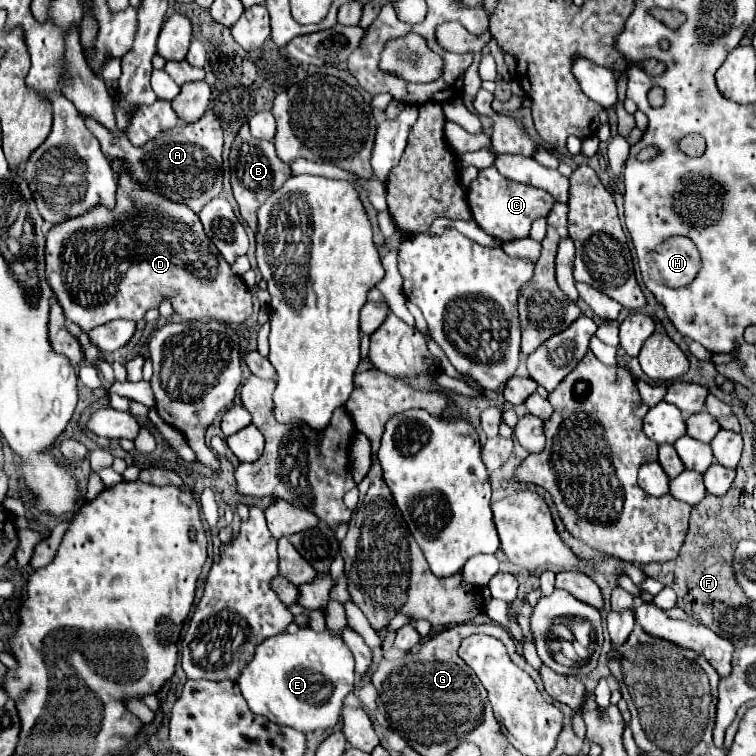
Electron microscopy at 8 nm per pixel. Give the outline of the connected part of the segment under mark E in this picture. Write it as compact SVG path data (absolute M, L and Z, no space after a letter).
M330 599L325 618L324 633L300 629L294 635L280 633L260 643L254 659L238 677L238 687L256 715L304 733L330 729L338 723L342 701L354 689L354 659L336 635L346 625L342 605Z

